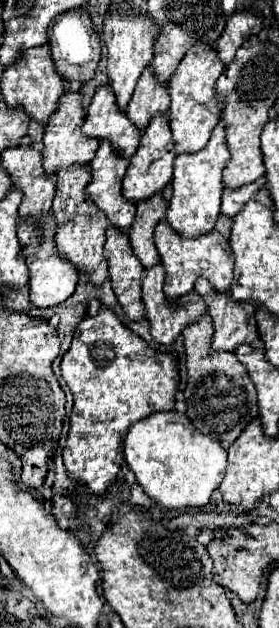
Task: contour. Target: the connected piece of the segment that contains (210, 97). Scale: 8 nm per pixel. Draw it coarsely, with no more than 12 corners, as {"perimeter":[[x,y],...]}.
{"perimeter":[[196,43],[170,77],[178,153],[196,153],[220,121],[216,45]]}

